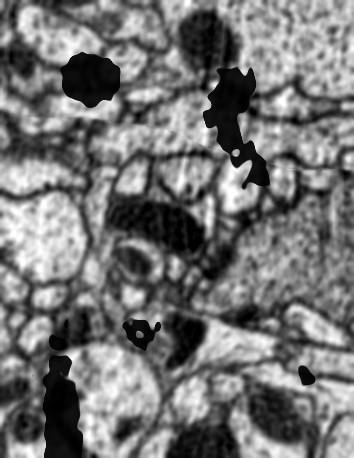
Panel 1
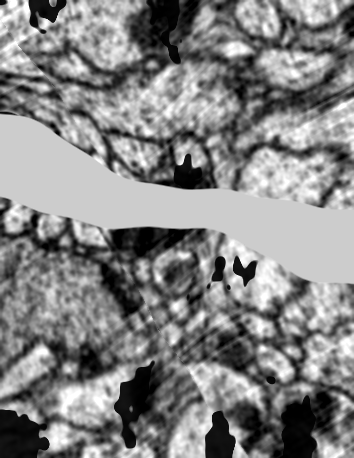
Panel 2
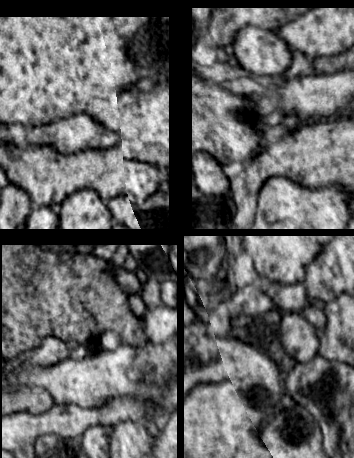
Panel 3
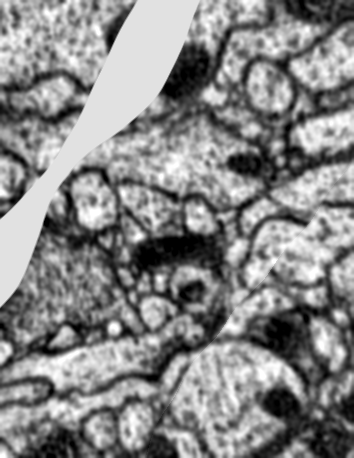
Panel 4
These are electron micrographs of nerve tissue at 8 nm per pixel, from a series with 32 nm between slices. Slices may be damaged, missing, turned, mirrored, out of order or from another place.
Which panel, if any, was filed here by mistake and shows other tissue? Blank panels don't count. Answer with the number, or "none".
none

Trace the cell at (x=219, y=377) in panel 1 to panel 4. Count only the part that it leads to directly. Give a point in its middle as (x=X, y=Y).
(x=100, y=428)

